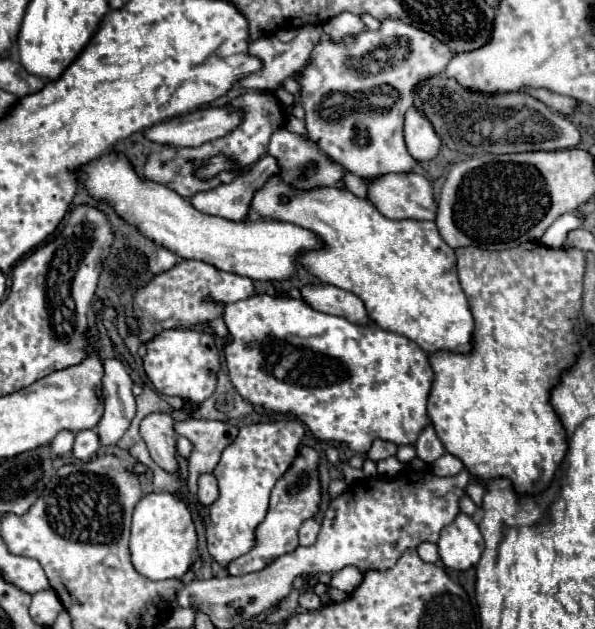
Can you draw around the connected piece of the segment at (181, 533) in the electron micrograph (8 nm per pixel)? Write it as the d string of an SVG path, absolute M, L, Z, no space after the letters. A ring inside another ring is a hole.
M149 493L145 495L133 513L131 527L131 563L151 581L181 579L193 565L197 553L197 529L189 505L175 493Z

